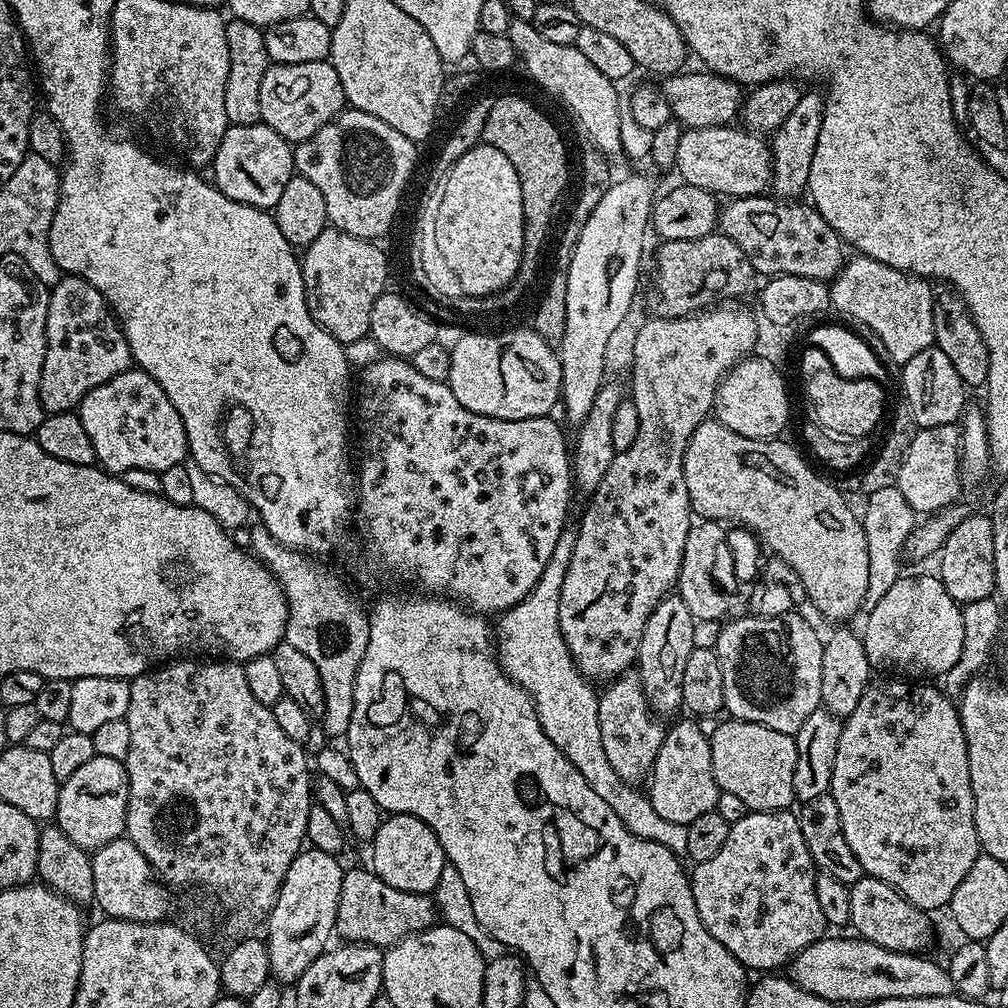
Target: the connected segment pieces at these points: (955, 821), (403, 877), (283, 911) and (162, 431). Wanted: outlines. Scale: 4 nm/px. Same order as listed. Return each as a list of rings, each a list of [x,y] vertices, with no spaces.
[[[892,678],[888,680],[880,680],[877,684],[876,681],[869,683],[868,687],[864,689],[862,698],[858,698],[858,706],[854,706],[854,710],[843,721],[840,729],[840,737],[838,738],[838,754],[834,754],[834,770],[832,771],[830,794],[834,798],[834,802],[838,802],[838,818],[842,818],[842,834],[846,834],[846,842],[850,842],[850,850],[854,850],[854,858],[858,858],[858,862],[864,867],[865,873],[878,878],[882,882],[886,882],[891,888],[897,888],[914,906],[925,910],[933,910],[932,908],[940,908],[943,904],[944,907],[951,905],[954,890],[958,890],[958,886],[962,886],[962,878],[966,878],[966,874],[970,874],[970,866],[974,866],[974,862],[982,854],[982,849],[978,842],[978,834],[974,826],[974,794],[970,786],[970,762],[968,761],[968,751],[966,750],[966,734],[962,730],[962,722],[960,721],[960,713],[957,705],[951,699],[947,698],[939,687],[931,688],[928,682],[909,682],[904,678]]]
[[[398,812],[381,819],[378,834],[370,841],[370,867],[386,886],[406,890],[410,894],[432,894],[442,878],[446,857],[434,830],[409,812]]]
[[[308,846],[290,862],[284,885],[266,921],[270,970],[281,985],[295,985],[296,980],[306,974],[306,966],[329,947],[328,939],[333,939],[338,898],[342,894],[342,878],[346,871],[345,865],[336,860],[339,859],[333,853]]]
[[[129,370],[110,378],[110,382],[102,382],[102,386],[94,386],[94,390],[82,398],[78,415],[86,434],[90,434],[90,442],[94,442],[96,464],[106,472],[123,474],[126,470],[150,470],[162,473],[170,470],[170,466],[184,464],[189,455],[186,430],[178,410],[174,410],[174,402],[166,398],[166,390],[145,372]]]

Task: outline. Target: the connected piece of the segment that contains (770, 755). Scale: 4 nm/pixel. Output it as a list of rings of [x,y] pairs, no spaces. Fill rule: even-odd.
[[[731,718],[725,719],[725,724],[720,724],[716,729],[711,729],[710,739],[712,745],[710,746],[710,758],[714,766],[714,778],[716,784],[720,787],[721,792],[729,792],[738,798],[742,798],[742,802],[746,802],[746,806],[753,812],[779,812],[781,810],[788,810],[793,807],[796,800],[796,791],[794,790],[794,766],[798,762],[798,750],[796,749],[796,737],[787,736],[778,730],[770,730],[770,726],[762,726],[754,722],[746,722],[745,720],[734,720]]]

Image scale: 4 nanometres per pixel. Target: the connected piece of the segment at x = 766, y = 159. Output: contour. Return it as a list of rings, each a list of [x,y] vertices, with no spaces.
[[[740,126],[690,128],[681,131],[674,168],[680,171],[679,179],[683,183],[698,186],[720,198],[759,196],[772,179],[772,149],[763,135]]]

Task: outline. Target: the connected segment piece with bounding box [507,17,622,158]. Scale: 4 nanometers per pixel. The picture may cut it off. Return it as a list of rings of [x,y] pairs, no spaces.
[[[513,17],[507,35],[521,65],[524,64],[529,76],[542,89],[560,98],[561,102],[571,110],[587,136],[585,139],[595,145],[605,157],[619,157],[622,154],[619,133],[621,122],[619,109],[622,98],[618,96],[615,81],[599,73],[575,45],[563,46],[558,42],[549,42],[538,30],[534,29],[531,23]]]

